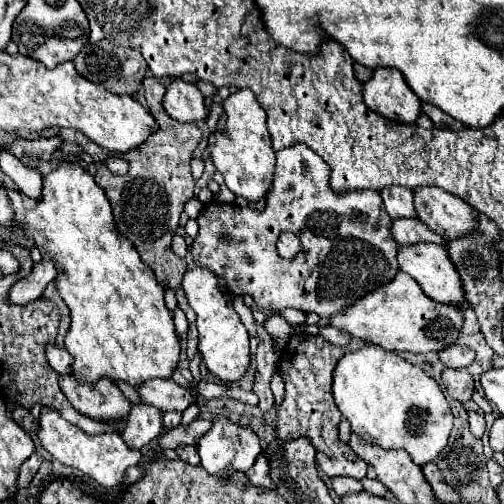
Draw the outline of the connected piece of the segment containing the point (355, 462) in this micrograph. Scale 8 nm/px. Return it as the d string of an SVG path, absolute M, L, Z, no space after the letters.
M297 334L289 340L285 350L281 352L283 366L279 360L279 374L283 376L283 382L285 382L285 396L277 410L277 418L279 418L277 434L283 440L307 436L317 448L317 462L321 470L329 478L351 476L361 480L367 474L367 462L361 460L347 444L339 442L337 424L341 422L341 414L337 412L337 406L331 396L331 380L333 380L331 374L345 350L347 348L329 344L321 336Z

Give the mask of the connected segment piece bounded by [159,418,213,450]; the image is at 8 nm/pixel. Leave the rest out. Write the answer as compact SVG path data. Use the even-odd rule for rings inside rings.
M195 418L189 426L177 426L167 430L163 436L159 436L159 446L161 448L179 448L185 444L195 446L199 442L199 438L213 426L213 420L205 420L205 418Z

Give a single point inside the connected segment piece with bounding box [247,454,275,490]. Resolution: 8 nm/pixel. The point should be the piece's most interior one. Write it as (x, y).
(259, 475)

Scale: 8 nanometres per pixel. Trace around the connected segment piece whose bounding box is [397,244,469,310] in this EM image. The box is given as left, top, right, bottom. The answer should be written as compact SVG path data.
M415 244L413 248L399 248L399 254L397 254L397 260L399 260L399 268L403 272L407 272L409 276L413 276L421 290L435 302L441 302L441 304L449 304L449 306L455 306L455 308L465 308L469 306L467 298L465 298L465 290L463 290L463 284L461 284L461 276L455 268L455 264L451 262L445 246L437 246L437 244Z

